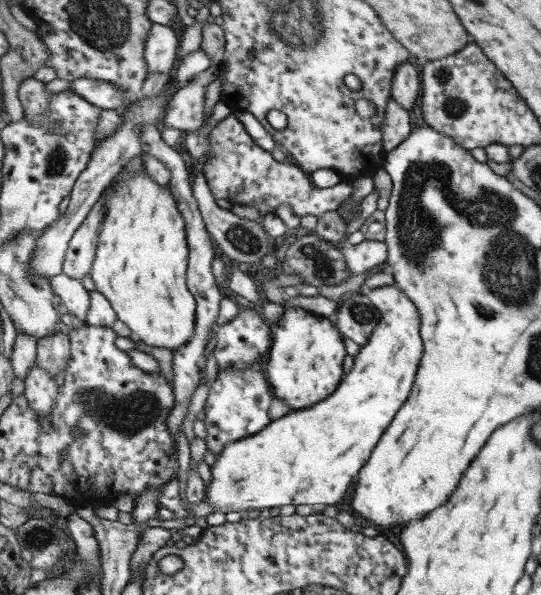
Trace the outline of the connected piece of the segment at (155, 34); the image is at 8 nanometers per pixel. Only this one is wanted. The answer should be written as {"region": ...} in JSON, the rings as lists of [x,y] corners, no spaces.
{"region":[[[154,23],[147,40],[146,55],[149,73],[175,71],[179,64],[180,33],[174,24]]]}

